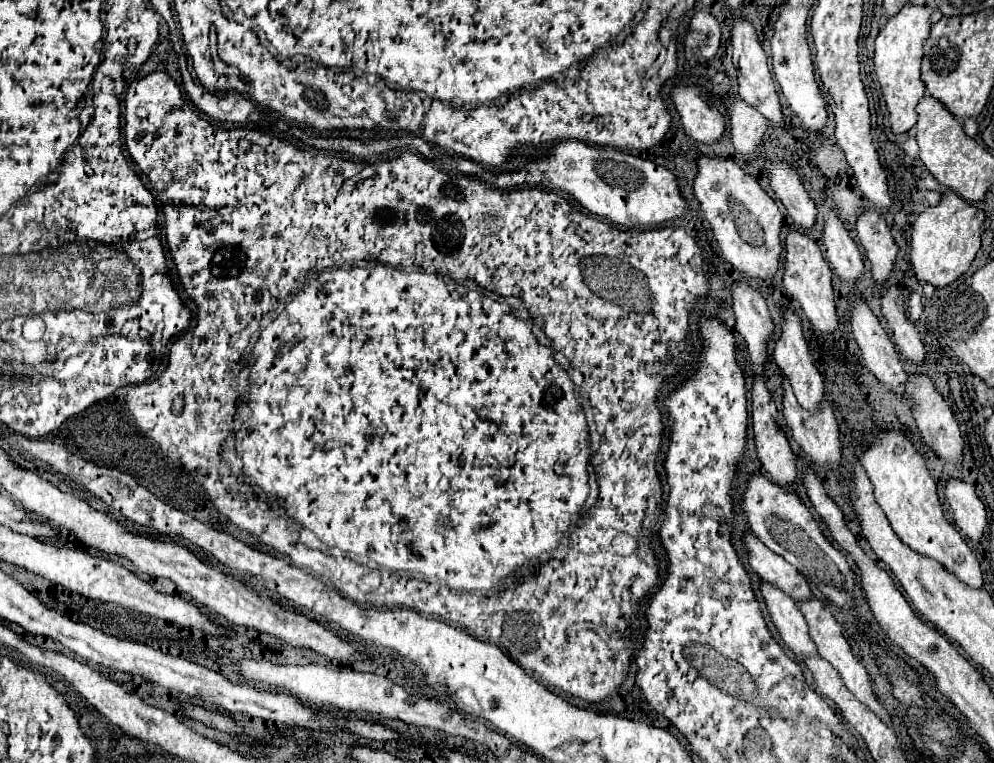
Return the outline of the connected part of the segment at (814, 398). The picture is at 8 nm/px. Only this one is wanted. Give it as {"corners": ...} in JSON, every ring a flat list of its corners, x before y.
{"corners":[[783,309,783,321,781,321,781,335,779,339,773,343,773,361,777,363,777,367,785,373,785,377,789,379,789,383,793,385,795,397,797,401,809,409,809,411,817,411,819,401,823,401,823,377,819,375,817,367,813,365,809,347,803,339,803,331,801,331,801,321,799,317,793,313,793,309]]}

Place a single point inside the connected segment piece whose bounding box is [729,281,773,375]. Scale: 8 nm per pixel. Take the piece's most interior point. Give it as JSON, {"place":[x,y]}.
{"place":[752,319]}

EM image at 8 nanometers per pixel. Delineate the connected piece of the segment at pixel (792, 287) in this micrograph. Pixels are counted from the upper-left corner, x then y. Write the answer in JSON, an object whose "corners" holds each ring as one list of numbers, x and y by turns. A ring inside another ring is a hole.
{"corners":[[791,229,785,235,783,285,791,293,791,297,801,303,801,309,811,321,813,329,821,333,831,333,837,329,837,303,833,297,833,287,831,287,831,267,823,259,819,245,809,235,797,229]]}

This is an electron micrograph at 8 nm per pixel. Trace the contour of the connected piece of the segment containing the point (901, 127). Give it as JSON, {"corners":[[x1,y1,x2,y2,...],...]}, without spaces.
{"corners":[[907,3,893,19,885,23,879,37,875,39,875,75,881,83,881,93,889,111,889,123,893,133,907,133,915,121,917,113,915,107,925,95,925,85,921,81,921,57,923,57,923,43,925,37,929,37,929,23,931,9,927,5,915,7]]}

